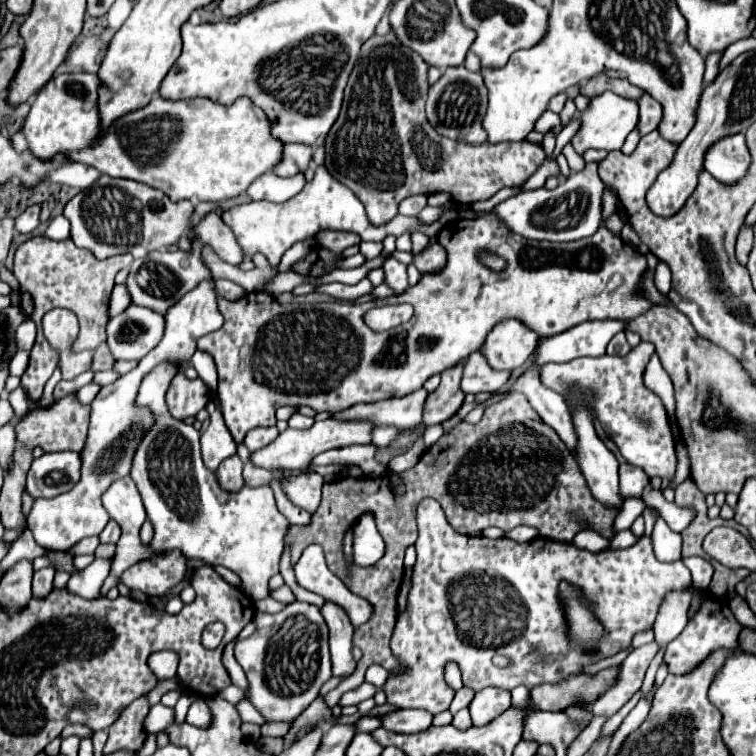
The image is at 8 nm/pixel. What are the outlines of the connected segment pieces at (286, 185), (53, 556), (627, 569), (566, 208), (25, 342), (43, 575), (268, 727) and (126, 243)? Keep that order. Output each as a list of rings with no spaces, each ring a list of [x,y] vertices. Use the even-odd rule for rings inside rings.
[[[265,173],[247,189],[247,195],[251,199],[265,199],[271,203],[283,203],[283,201],[291,199],[293,195],[297,195],[305,183],[307,181],[305,181],[303,173],[289,177],[289,179]]]
[[[51,551],[47,557],[49,557],[49,559],[55,563],[55,569],[57,569],[57,571],[69,571],[69,573],[77,573],[77,571],[73,569],[73,565],[71,565],[73,557],[71,557],[69,553],[55,553],[55,551]]]
[[[423,499],[419,503],[417,523],[417,563],[411,573],[407,607],[403,613],[399,613],[390,640],[392,653],[406,667],[401,674],[405,676],[389,675],[383,687],[387,702],[402,709],[425,709],[432,715],[449,709],[455,695],[443,676],[444,667],[449,661],[459,665],[463,683],[473,691],[481,691],[483,687],[499,687],[511,691],[517,685],[525,685],[527,689],[531,689],[539,683],[559,683],[559,679],[565,679],[565,675],[583,671],[583,665],[625,649],[635,633],[653,627],[663,595],[667,591],[673,591],[675,587],[687,587],[687,583],[691,583],[691,573],[683,565],[683,561],[661,563],[655,559],[649,537],[641,537],[629,549],[605,549],[601,553],[591,553],[575,547],[573,543],[559,543],[543,537],[535,537],[533,541],[521,545],[505,537],[467,537],[453,531],[435,499]],[[561,581],[567,581],[569,585],[581,589],[581,601],[591,607],[591,613],[601,621],[605,635],[599,639],[595,653],[603,655],[589,655],[587,645],[575,643],[569,637],[565,607],[559,595]],[[495,655],[511,657],[513,665],[507,669],[495,667]]]
[[[587,163],[583,171],[571,173],[565,181],[561,181],[555,189],[535,189],[521,191],[503,203],[499,203],[493,211],[507,223],[507,227],[525,239],[537,241],[577,241],[589,235],[595,235],[601,227],[601,209],[603,209],[603,191],[601,179],[597,175],[597,163]]]
[[[25,319],[17,329],[17,345],[19,349],[31,349],[35,343],[35,323],[31,319]]]
[[[51,567],[35,571],[35,575],[33,575],[33,593],[39,595],[39,597],[47,595],[47,591],[53,589],[53,575],[55,575],[55,569],[51,569]]]
[[[279,721],[279,723],[265,723],[265,725],[261,727],[261,733],[263,733],[263,737],[283,738],[289,731],[291,725],[293,725],[291,721],[289,721],[289,723],[285,723],[285,721]]]
[[[101,175],[89,189],[77,193],[63,209],[65,219],[71,223],[71,241],[95,255],[95,259],[107,259],[113,255],[129,253],[135,245],[145,247],[147,251],[165,249],[177,245],[185,235],[189,241],[195,241],[195,231],[191,223],[195,207],[191,201],[173,203],[149,185],[129,181],[129,179],[111,179]]]

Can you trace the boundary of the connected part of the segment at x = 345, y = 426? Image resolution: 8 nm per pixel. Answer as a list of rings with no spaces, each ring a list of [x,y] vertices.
[[[331,417],[325,421],[315,421],[315,425],[311,429],[305,429],[305,431],[287,429],[287,431],[279,433],[279,437],[271,445],[255,451],[251,455],[251,459],[257,467],[265,467],[277,475],[281,469],[305,469],[305,467],[309,467],[311,459],[323,451],[339,449],[339,447],[347,447],[347,445],[371,443],[373,429],[375,429],[375,423],[371,423],[371,421],[345,421],[345,419]]]

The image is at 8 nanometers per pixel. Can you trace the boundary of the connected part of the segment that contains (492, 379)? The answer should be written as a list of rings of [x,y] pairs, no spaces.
[[[475,351],[467,357],[463,365],[461,387],[465,393],[481,393],[481,391],[501,391],[511,377],[511,371],[493,369],[481,351]]]

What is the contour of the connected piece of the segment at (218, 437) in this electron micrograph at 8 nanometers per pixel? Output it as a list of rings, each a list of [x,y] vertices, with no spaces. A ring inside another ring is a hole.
[[[209,401],[207,411],[209,411],[211,423],[205,429],[205,433],[201,433],[201,451],[203,451],[205,465],[211,469],[217,469],[221,465],[221,461],[235,455],[237,445],[235,445],[229,429],[225,427],[223,415],[215,401]]]

